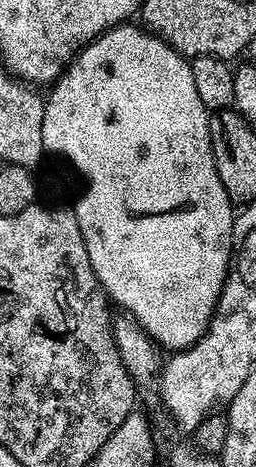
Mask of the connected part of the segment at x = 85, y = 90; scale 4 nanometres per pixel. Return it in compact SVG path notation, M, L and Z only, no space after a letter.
M133 25L115 26L107 33L99 35L94 42L81 49L81 53L70 62L69 69L52 83L50 90L53 91L47 94L43 112L43 144L46 155L54 154L59 161L66 162L81 181L75 213L79 220L79 228L83 232L83 244L87 244L91 268L110 303L117 305L118 302L128 317L136 318L138 324L153 337L153 341L162 351L176 352L188 350L197 343L204 336L205 329L209 327L209 321L213 318L233 257L235 206L229 201L223 188L223 180L219 180L219 172L215 168L209 131L211 112L203 104L203 100L199 100L199 92L195 92L195 76L191 76L190 59L171 48L156 34L150 34L140 25Z

